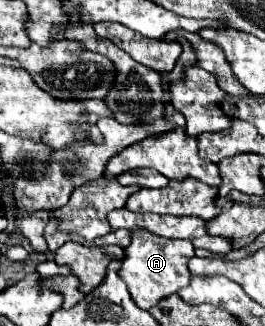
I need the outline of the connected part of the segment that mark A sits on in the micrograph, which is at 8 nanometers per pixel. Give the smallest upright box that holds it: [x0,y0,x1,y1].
[118,228,194,310]

